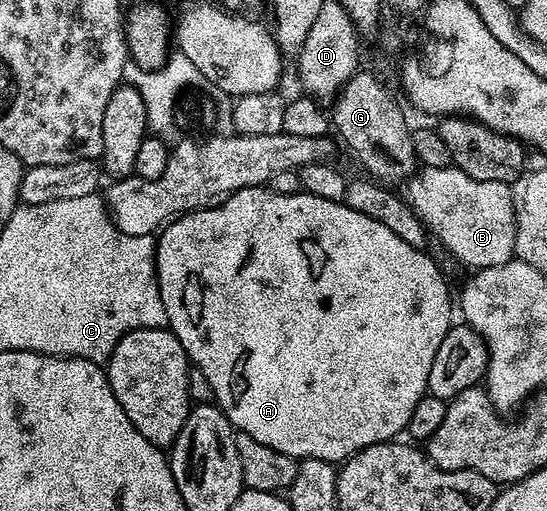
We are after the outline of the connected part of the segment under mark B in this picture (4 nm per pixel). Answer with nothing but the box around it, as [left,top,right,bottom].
[406,168,516,270]

